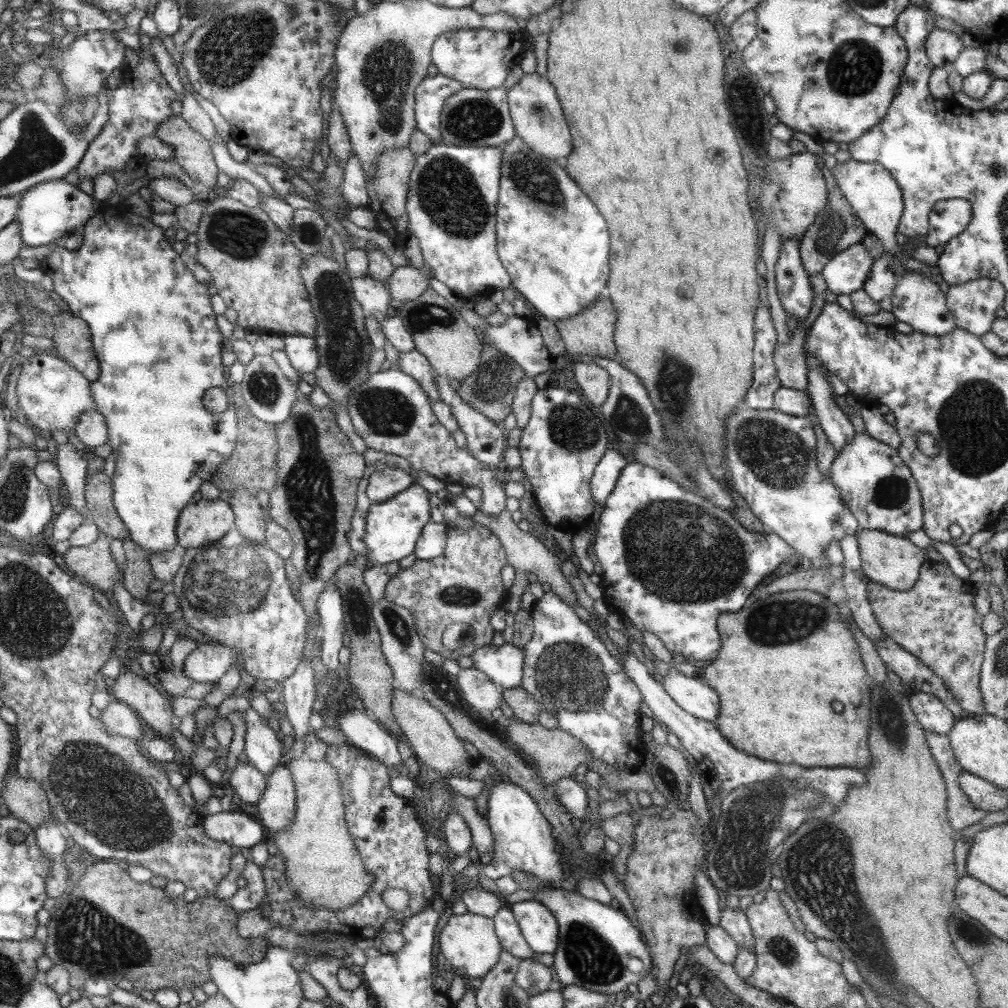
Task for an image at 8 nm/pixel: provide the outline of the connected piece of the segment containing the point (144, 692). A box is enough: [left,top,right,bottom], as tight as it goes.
[110,667,172,740]

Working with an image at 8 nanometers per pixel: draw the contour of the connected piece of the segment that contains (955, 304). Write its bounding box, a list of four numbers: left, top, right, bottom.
[946,277,1004,336]

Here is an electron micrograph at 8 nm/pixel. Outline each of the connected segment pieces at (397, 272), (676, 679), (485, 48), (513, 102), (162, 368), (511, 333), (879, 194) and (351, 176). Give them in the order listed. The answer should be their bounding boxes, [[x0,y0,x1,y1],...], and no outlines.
[[386,264,431,304],[662,664,722,722],[432,29,526,91],[508,73,574,166],[46,205,239,555],[462,309,555,377],[830,159,944,284],[343,151,370,208]]

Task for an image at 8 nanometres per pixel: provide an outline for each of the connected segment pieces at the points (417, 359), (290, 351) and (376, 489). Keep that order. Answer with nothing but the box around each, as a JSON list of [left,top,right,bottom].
[[395,349,440,403],[283,336,320,372],[366,466,413,504]]

